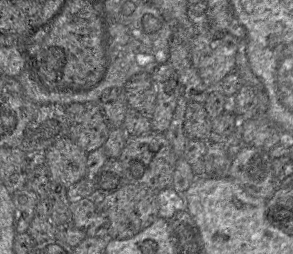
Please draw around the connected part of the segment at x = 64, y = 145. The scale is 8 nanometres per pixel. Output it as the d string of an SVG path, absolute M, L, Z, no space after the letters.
M68 136L62 137L45 151L45 165L53 183L69 188L86 175L87 155Z

